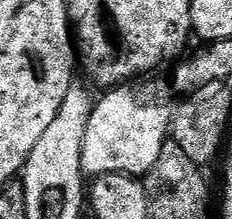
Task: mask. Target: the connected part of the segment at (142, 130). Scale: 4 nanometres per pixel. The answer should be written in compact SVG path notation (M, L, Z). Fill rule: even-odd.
M120 85L108 90L103 100L96 102L91 108L91 116L85 125L85 139L81 141L81 165L87 177L100 175L133 175L146 176L148 171L157 165L157 157L161 157L163 144L168 142L173 122L172 108L167 108L151 91L142 91L139 85Z

